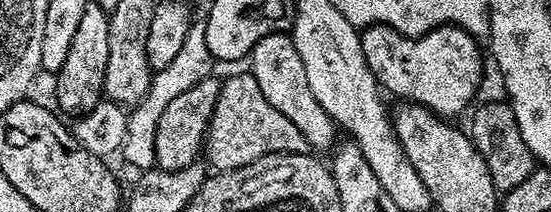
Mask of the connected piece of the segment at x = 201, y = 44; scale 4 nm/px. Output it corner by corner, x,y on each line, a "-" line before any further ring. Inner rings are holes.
198,16
191,24
190,31
186,35
181,53
177,53
173,61
163,70
154,72
150,85
150,91
128,116
126,139
121,148
121,156
137,171
152,170
156,166
155,155
155,131
159,117
163,114
165,106
174,98
197,85
199,81
212,74
215,60
209,53
209,47
205,42
206,16

